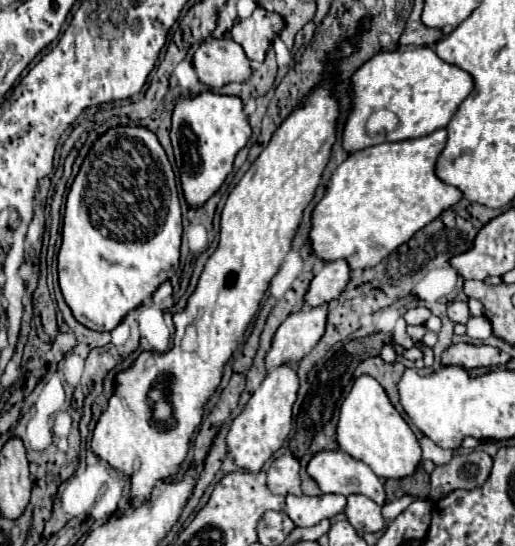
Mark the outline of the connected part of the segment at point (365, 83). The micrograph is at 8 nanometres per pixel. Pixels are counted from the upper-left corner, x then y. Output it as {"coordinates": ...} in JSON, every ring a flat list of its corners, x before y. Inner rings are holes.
{"coordinates":[[399,46,397,51,375,55,353,75,355,107,345,123,343,147,353,153,385,141,405,141,425,137,437,129,447,127,457,107,473,91,473,79,467,71,457,65,445,63,437,53,427,46],[389,109,397,113,399,125,391,133,379,133,369,137,365,123,371,113]]}

